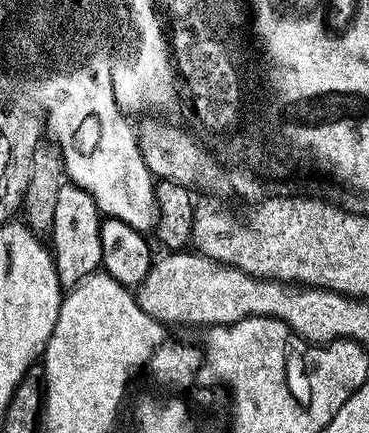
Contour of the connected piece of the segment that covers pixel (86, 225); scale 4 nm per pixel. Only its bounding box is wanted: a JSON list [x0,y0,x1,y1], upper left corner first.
[51,183,102,290]

